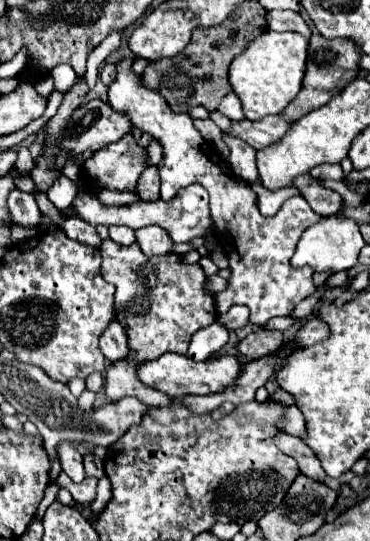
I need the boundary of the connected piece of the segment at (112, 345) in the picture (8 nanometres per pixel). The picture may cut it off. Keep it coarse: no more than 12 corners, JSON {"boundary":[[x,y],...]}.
{"boundary":[[113,319],[99,349],[109,361],[127,357],[123,327]]}

